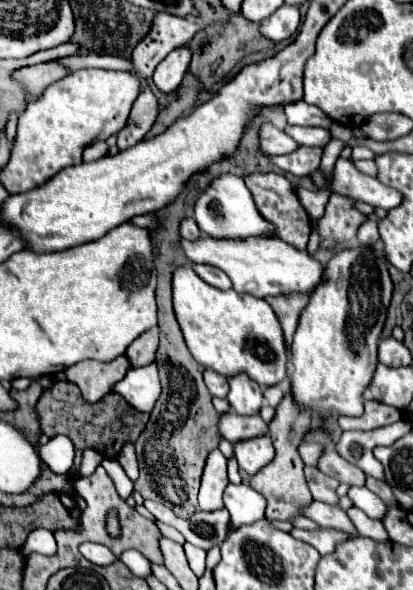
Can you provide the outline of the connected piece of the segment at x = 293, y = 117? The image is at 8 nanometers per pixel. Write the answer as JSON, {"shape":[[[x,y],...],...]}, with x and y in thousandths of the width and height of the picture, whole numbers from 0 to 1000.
{"shape":[[[736,169],[722,173],[697,173],[688,180],[688,190],[697,197],[697,210],[717,214],[775,214],[775,217],[799,217],[804,203],[765,180],[741,176]]]}

